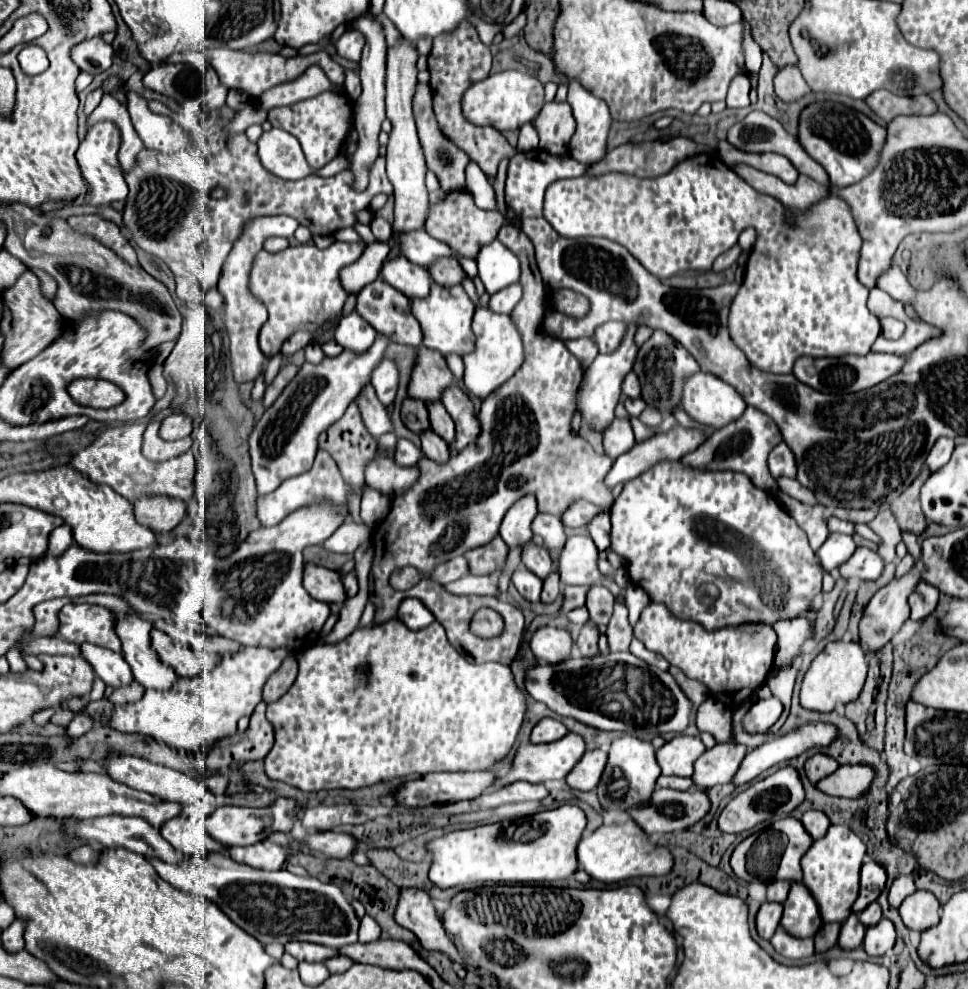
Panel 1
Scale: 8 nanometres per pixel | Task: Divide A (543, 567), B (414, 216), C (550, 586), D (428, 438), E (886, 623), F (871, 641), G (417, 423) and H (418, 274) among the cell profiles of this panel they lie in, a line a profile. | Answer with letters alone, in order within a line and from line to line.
A
B
C
D
E F
G
H

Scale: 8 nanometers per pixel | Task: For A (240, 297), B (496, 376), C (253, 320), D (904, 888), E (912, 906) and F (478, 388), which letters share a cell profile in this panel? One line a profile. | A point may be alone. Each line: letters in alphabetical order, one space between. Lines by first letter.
A C
B F
D
E

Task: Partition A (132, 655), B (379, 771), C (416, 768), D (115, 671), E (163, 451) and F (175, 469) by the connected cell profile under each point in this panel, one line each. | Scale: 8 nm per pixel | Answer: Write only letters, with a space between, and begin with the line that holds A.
A
B C
D
E
F

